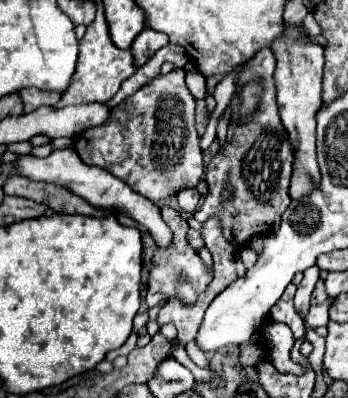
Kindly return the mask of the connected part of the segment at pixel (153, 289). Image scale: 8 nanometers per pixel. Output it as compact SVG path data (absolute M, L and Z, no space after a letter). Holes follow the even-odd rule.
M161 206L161 214L163 214L163 220L169 224L169 228L173 232L173 246L169 250L157 250L157 254L153 256L155 266L151 270L145 302L149 304L149 308L155 308L155 306L163 306L165 302L169 302L173 298L181 298L181 304L193 306L197 302L197 298L205 292L207 284L213 280L213 272L201 262L199 254L187 244L189 224L179 216L179 212L175 212L169 206ZM181 270L183 270L185 276L189 276L187 284L175 284L175 272L181 272Z

